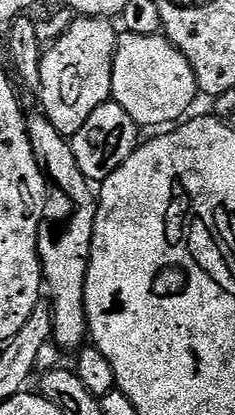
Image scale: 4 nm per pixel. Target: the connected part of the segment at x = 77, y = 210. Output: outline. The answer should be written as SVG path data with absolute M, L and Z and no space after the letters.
M44 114L37 115L26 116L26 129L32 142L32 154L48 185L46 209L38 231L38 257L42 260L44 284L54 314L52 340L62 348L78 350L88 340L86 271L90 265L90 243L98 202L91 181L80 174L80 166L76 166L76 154L72 154L69 139L62 136L58 127Z

